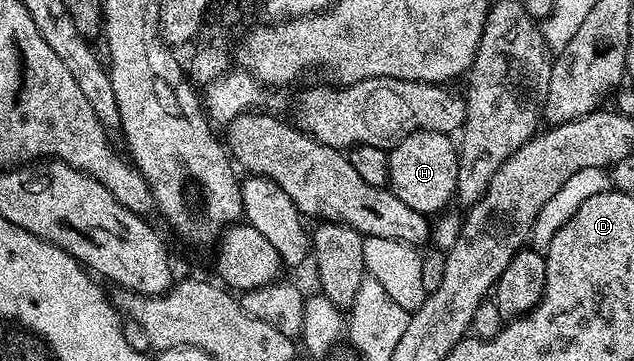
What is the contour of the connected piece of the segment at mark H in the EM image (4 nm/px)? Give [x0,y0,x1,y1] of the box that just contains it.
[389,131,458,215]

